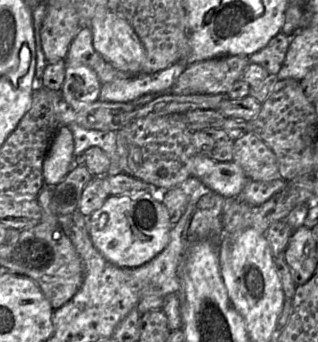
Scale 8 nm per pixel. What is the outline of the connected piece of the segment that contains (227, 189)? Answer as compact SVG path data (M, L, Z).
M198 154L193 158L192 176L225 198L236 198L250 181L243 169L233 160L218 162Z

